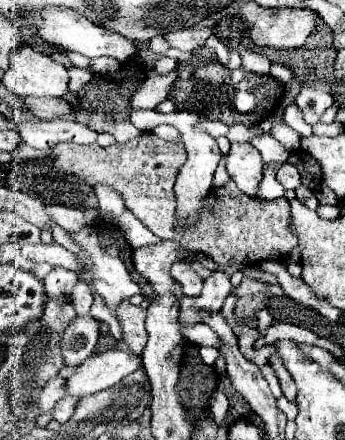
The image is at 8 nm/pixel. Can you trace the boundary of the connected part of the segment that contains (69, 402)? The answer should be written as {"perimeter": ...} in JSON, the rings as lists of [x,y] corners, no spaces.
{"perimeter":[[[63,397],[63,399],[61,399],[61,401],[55,405],[55,409],[51,411],[53,419],[55,419],[55,421],[59,421],[59,423],[67,423],[67,421],[69,421],[69,417],[73,415],[73,411],[75,411],[77,403],[79,403],[79,399]]]}

